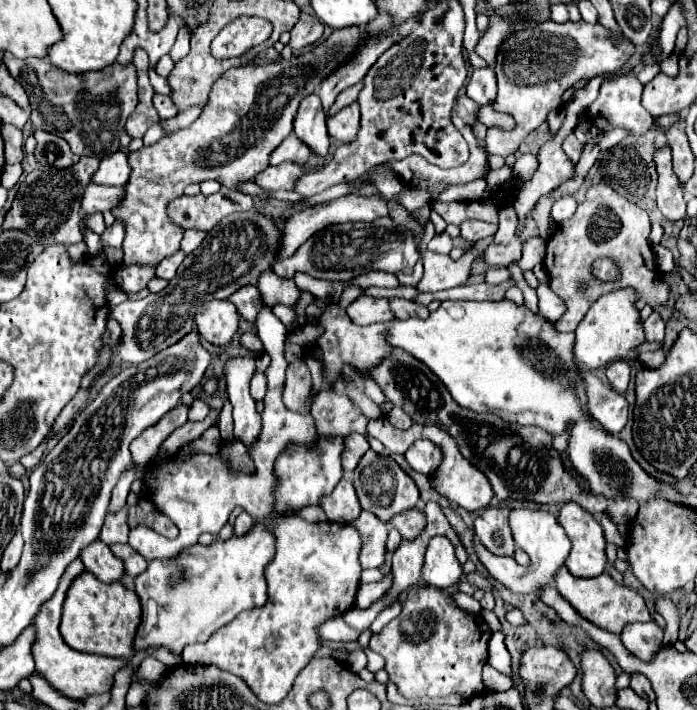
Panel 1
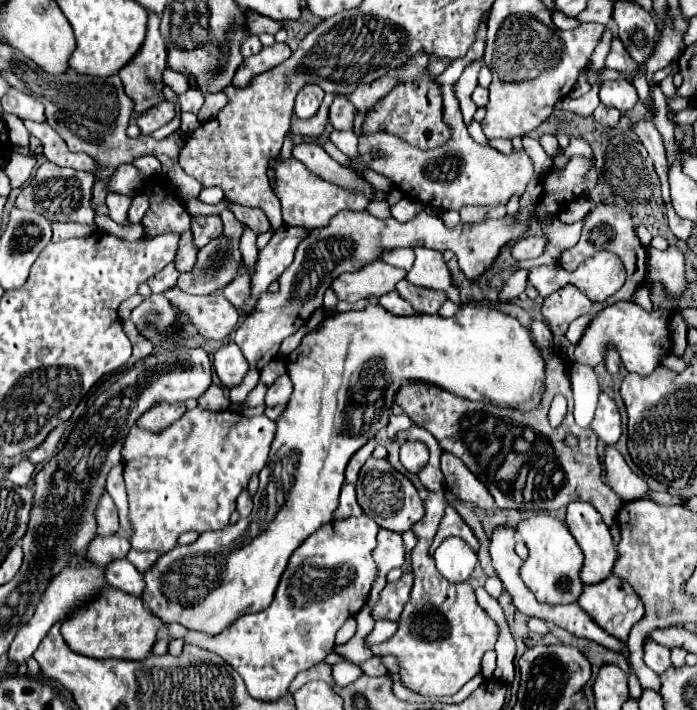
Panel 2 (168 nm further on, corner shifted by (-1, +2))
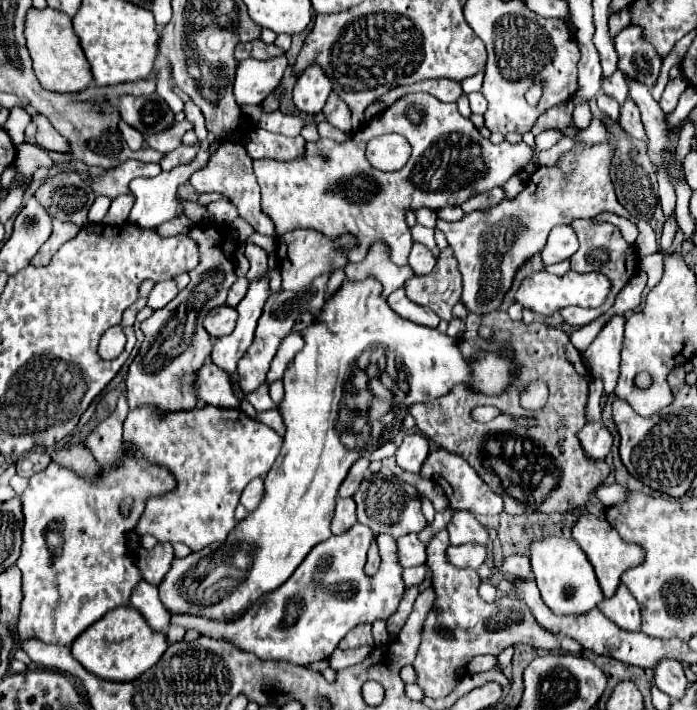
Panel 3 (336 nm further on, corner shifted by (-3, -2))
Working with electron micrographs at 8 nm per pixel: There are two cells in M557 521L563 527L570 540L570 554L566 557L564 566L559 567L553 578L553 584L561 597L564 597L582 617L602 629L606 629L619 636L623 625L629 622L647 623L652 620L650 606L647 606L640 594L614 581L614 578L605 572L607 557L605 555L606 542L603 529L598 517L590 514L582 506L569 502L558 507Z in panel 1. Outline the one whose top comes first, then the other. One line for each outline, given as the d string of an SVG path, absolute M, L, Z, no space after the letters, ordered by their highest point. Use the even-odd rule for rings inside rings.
M573 502L563 504L557 510L560 510L560 513L556 511L557 521L563 527L571 544L570 554L566 557L564 566L574 577L587 578L602 575L607 569L607 557L605 555L607 540L603 536L603 529L598 517L593 516L582 506Z
M562 566L556 570L553 584L561 597L564 597L574 609L577 609L582 617L588 618L588 621L602 629L615 633L616 636L619 636L623 625L627 625L629 622L647 623L652 620L650 606L646 605L643 597L626 585L614 581L608 572L596 577L581 578L574 577L567 567Z

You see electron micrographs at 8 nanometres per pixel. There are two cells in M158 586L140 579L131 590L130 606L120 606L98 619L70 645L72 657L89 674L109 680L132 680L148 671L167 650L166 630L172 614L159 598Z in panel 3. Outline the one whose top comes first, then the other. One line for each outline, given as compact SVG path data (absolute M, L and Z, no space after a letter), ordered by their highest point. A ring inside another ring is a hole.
M142 578L131 590L130 606L143 615L152 630L166 631L170 626L172 614L164 607L159 595L158 586L147 583Z
M120 606L98 619L70 645L72 657L89 674L109 680L132 680L148 671L167 650L166 631L154 631L132 606Z

